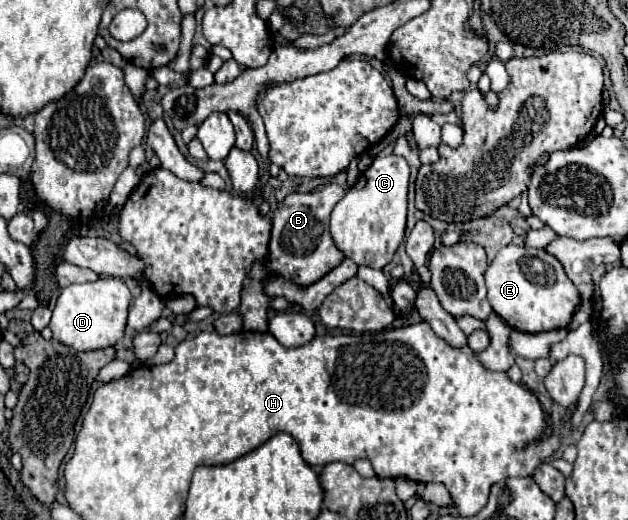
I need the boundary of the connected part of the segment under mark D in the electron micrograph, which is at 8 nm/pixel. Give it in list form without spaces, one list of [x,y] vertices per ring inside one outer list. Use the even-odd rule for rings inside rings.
[[[99,277],[93,283],[69,285],[63,289],[53,309],[53,317],[49,323],[53,331],[53,339],[77,351],[113,347],[123,337],[127,325],[129,301],[131,301],[131,293],[119,277]]]

